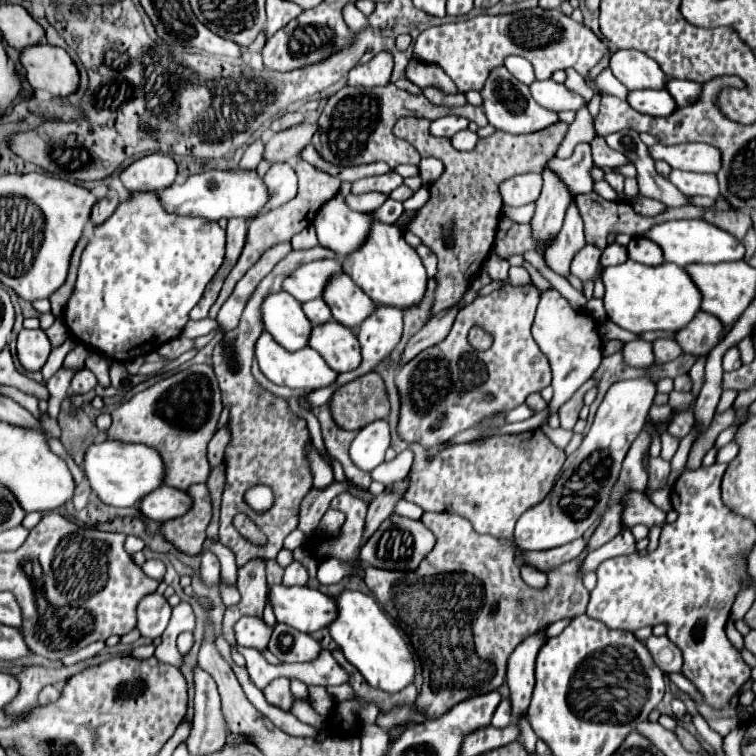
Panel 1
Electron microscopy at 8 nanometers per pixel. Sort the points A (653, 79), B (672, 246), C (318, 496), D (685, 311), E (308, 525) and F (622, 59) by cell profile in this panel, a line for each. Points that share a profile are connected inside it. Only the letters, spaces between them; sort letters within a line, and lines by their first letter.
A F
B
C E
D

